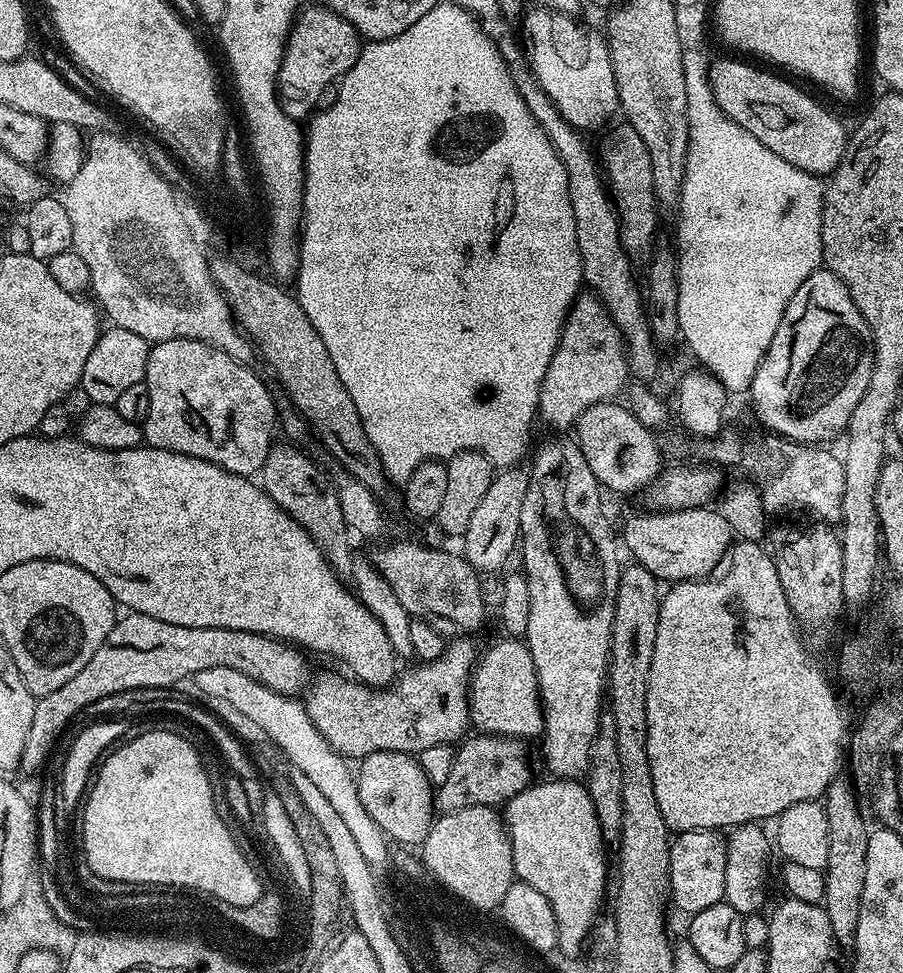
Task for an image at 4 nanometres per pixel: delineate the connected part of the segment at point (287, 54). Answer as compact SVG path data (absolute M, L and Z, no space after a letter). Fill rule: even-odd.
M323 6L301 8L284 41L284 57L276 79L278 99L285 114L297 122L303 121L303 116L311 117L324 91L331 89L354 66L361 47L360 33L337 12Z

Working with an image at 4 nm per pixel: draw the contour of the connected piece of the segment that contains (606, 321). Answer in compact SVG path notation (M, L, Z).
M595 294L584 295L577 295L568 311L554 358L550 358L546 378L542 378L538 416L552 430L571 429L577 418L590 410L590 406L615 401L629 383L630 365L624 335L605 310L600 297Z

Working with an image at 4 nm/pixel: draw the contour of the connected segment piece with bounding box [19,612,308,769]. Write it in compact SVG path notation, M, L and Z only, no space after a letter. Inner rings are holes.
M141 612L124 615L110 630L107 642L94 650L94 658L90 658L66 686L50 690L50 694L37 699L30 734L26 734L26 746L22 749L21 769L42 767L56 739L61 739L65 729L77 719L76 715L79 717L87 706L119 692L135 688L171 689L179 680L195 677L197 672L211 668L238 670L259 684L290 697L295 697L296 691L308 680L307 662L285 641L246 630L174 626Z

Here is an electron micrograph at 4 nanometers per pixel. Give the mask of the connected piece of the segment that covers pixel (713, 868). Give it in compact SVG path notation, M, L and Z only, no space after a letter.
M694 828L690 832L681 832L671 841L668 849L670 900L671 903L673 900L685 914L701 912L706 910L706 906L714 906L723 901L727 845L727 839L719 831L711 828Z

